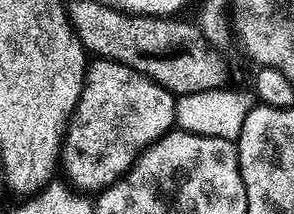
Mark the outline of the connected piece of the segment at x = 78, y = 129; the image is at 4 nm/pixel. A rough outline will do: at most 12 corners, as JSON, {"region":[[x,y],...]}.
{"region":[[92,59],[62,175],[102,192],[172,131],[176,97]]}

